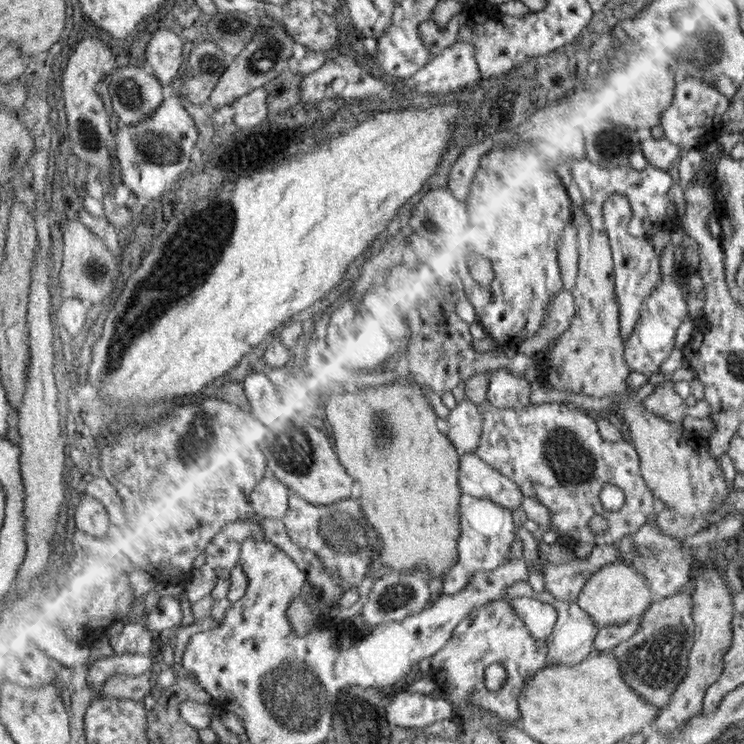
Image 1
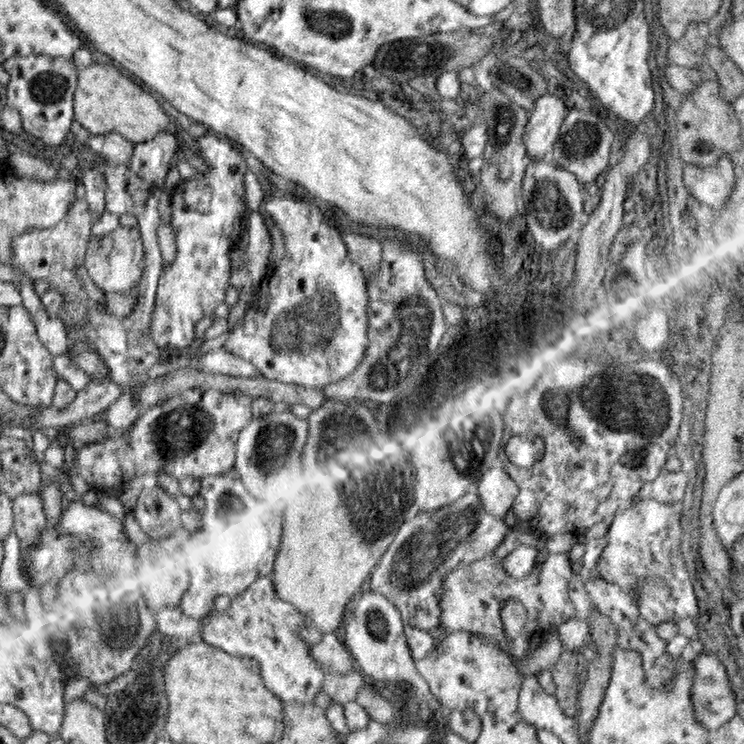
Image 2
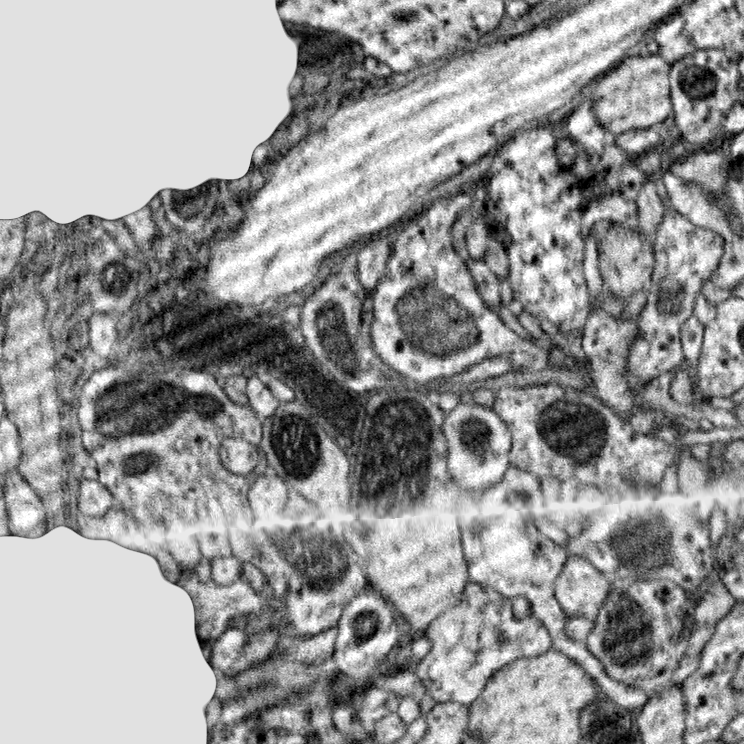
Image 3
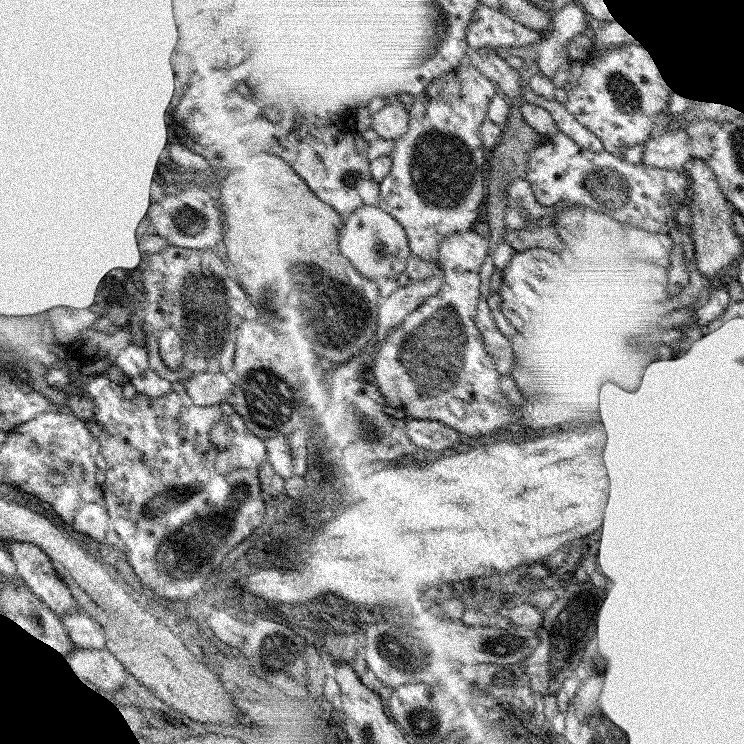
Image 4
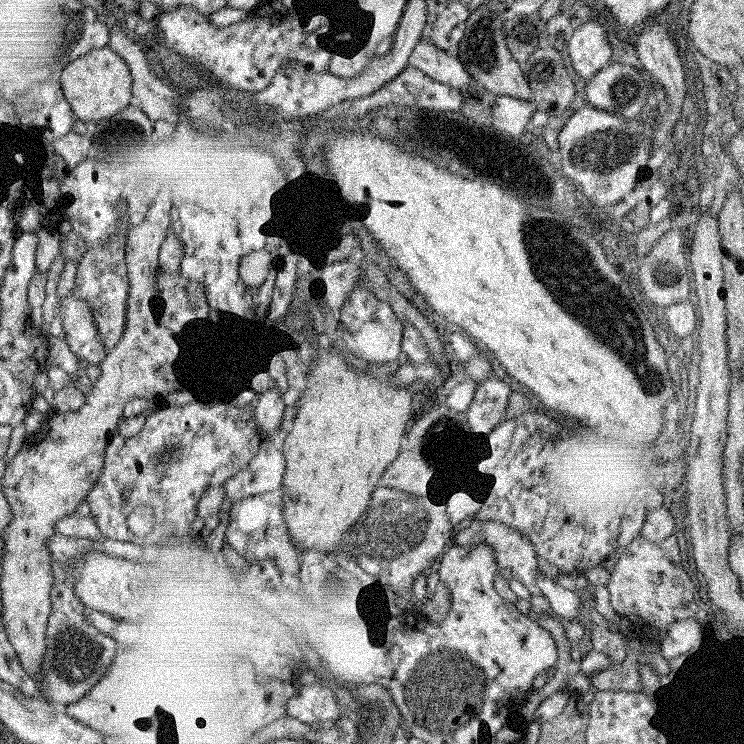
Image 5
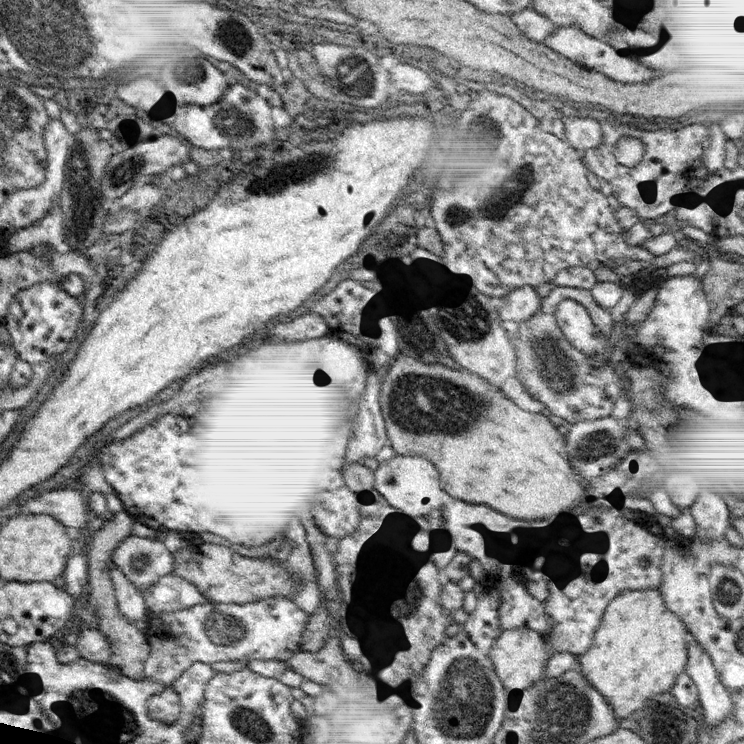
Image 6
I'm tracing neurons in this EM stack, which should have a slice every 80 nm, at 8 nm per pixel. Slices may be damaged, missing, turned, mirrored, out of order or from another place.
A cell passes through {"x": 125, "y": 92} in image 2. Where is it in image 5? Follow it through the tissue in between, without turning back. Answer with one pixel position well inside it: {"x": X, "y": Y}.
{"x": 98, "y": 85}

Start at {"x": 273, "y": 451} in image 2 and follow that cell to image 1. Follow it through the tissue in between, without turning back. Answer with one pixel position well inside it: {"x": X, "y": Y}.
{"x": 464, "y": 422}

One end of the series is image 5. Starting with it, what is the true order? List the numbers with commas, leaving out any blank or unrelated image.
5, 1, 6, 4, 3, 2

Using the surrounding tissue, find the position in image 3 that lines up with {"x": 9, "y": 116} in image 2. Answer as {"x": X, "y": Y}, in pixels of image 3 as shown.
{"x": 735, "y": 109}

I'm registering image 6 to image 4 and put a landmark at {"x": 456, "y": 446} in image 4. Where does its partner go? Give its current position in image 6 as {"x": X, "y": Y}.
{"x": 259, "y": 331}

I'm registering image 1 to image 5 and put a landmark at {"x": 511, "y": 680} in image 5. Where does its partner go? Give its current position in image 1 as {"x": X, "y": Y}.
{"x": 226, "y": 685}

